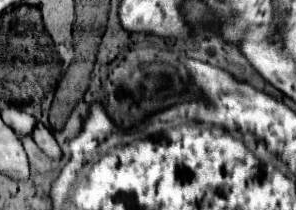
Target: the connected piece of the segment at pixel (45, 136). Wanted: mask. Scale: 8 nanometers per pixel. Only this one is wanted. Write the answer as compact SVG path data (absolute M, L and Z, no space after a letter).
M41 121L35 123L31 137L33 137L33 141L39 145L39 149L41 149L43 153L47 153L49 157L59 157L59 155L61 155L59 145L57 145L53 133L51 133L51 131L41 123Z

